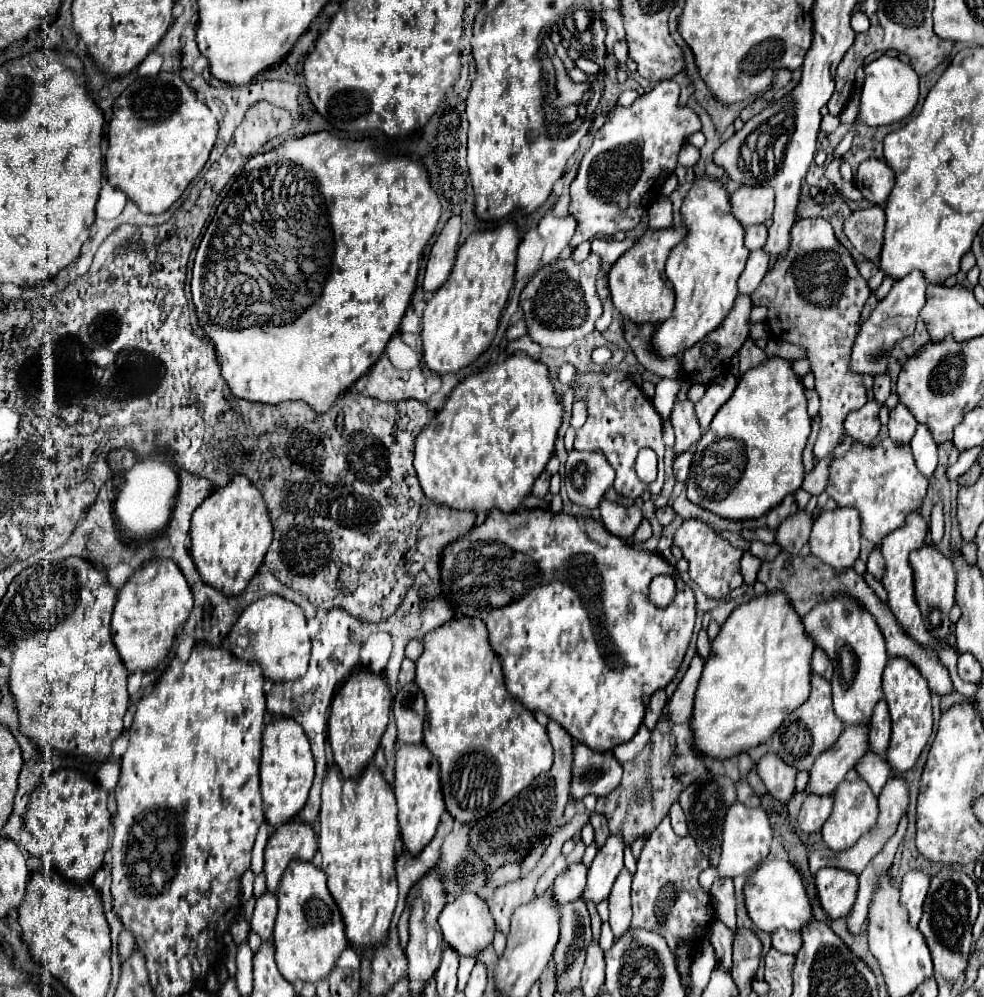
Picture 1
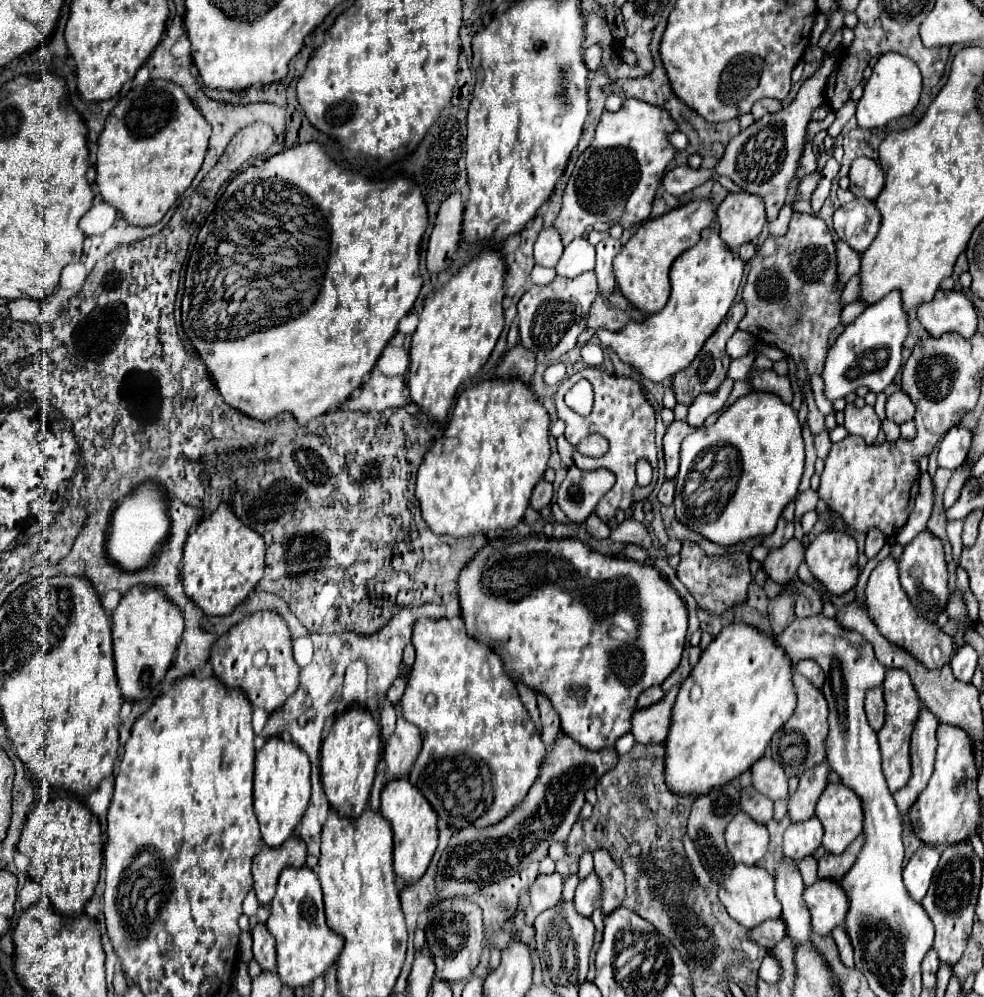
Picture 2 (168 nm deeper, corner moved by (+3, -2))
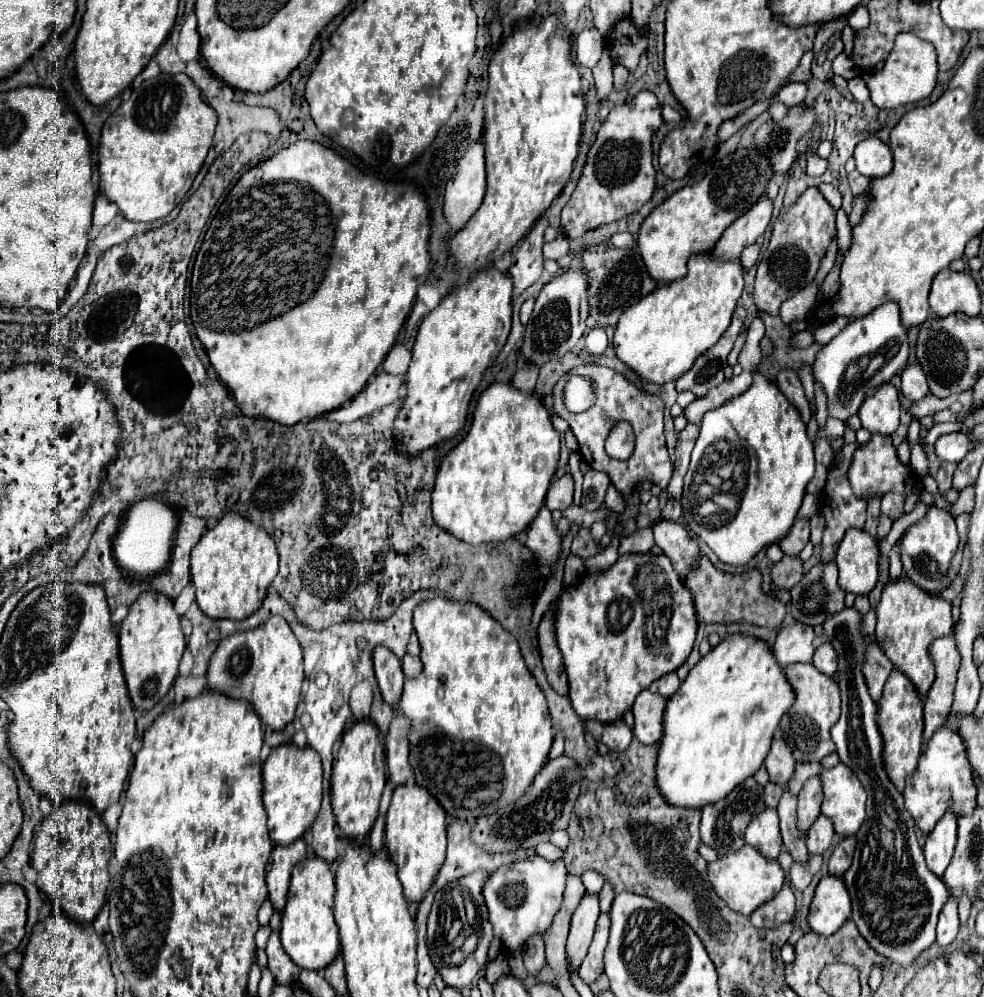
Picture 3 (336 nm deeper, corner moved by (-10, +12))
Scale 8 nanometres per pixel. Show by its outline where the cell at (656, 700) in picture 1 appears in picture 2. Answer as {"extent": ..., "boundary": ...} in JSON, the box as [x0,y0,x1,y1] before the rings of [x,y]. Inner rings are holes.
{"extent":[638,687,664,709],"boundary":[[[650,687],[650,689],[646,689],[646,691],[638,697],[638,707],[640,707],[640,709],[650,707],[650,705],[658,703],[662,697],[664,697],[664,691],[662,691],[660,687]]]}

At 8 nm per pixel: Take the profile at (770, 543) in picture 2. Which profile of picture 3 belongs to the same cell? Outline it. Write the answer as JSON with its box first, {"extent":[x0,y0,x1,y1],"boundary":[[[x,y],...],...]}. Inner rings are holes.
{"extent":[779,519,809,555],"boundary":[[[797,519],[787,537],[779,541],[779,547],[787,555],[799,555],[807,541],[809,541],[809,519]]]}

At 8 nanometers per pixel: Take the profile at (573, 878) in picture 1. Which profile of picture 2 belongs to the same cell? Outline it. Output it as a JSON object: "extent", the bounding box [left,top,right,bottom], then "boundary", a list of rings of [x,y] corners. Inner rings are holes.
{"extent":[522,873,564,925],"boundary":[[[552,873],[552,875],[538,875],[536,881],[530,885],[530,899],[528,903],[522,907],[524,915],[526,915],[526,923],[532,925],[534,919],[554,907],[556,903],[560,903],[560,897],[562,897],[562,885],[564,885],[564,879],[558,875],[558,873]]]}

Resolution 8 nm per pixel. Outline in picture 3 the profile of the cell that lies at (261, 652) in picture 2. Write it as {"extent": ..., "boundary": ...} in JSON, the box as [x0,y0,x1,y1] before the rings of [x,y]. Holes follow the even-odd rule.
{"extent":[207,615,305,731],"boundary":[[[275,615],[257,629],[233,633],[221,639],[211,657],[207,675],[207,687],[253,703],[261,721],[277,731],[295,717],[295,707],[299,703],[301,685],[305,679],[303,651],[297,637],[289,629],[289,623],[281,615]]]}

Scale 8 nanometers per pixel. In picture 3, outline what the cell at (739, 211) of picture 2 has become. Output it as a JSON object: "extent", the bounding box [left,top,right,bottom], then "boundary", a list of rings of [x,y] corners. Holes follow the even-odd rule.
{"extent":[715,195,773,259],"boundary":[[[765,195],[761,201],[751,205],[745,215],[741,215],[733,225],[725,229],[721,239],[715,245],[715,255],[725,257],[725,259],[739,259],[741,251],[755,243],[759,235],[765,233],[767,225],[771,223],[771,213],[773,213],[773,201]]]}

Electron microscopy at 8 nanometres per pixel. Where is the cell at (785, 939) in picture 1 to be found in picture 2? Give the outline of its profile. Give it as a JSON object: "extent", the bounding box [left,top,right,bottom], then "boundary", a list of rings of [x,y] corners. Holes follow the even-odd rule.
{"extent":[748,919,786,949],"boundary":[[[766,919],[764,923],[760,923],[748,931],[748,939],[752,939],[754,943],[758,943],[766,949],[772,949],[784,937],[786,937],[786,925],[782,919]]]}

